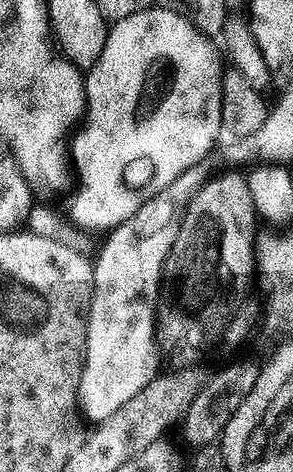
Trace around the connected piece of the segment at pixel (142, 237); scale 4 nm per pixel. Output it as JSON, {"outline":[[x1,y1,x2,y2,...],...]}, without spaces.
{"outline":[[187,174,178,175,174,183,162,187,158,195,142,203,130,219,113,228,100,254,94,257,96,281,92,284,79,387,80,407,89,422,99,423,114,414,161,372,162,354,156,344,156,302,160,300,164,264,170,247,174,247,180,219,199,190,200,185,193,183]]}

